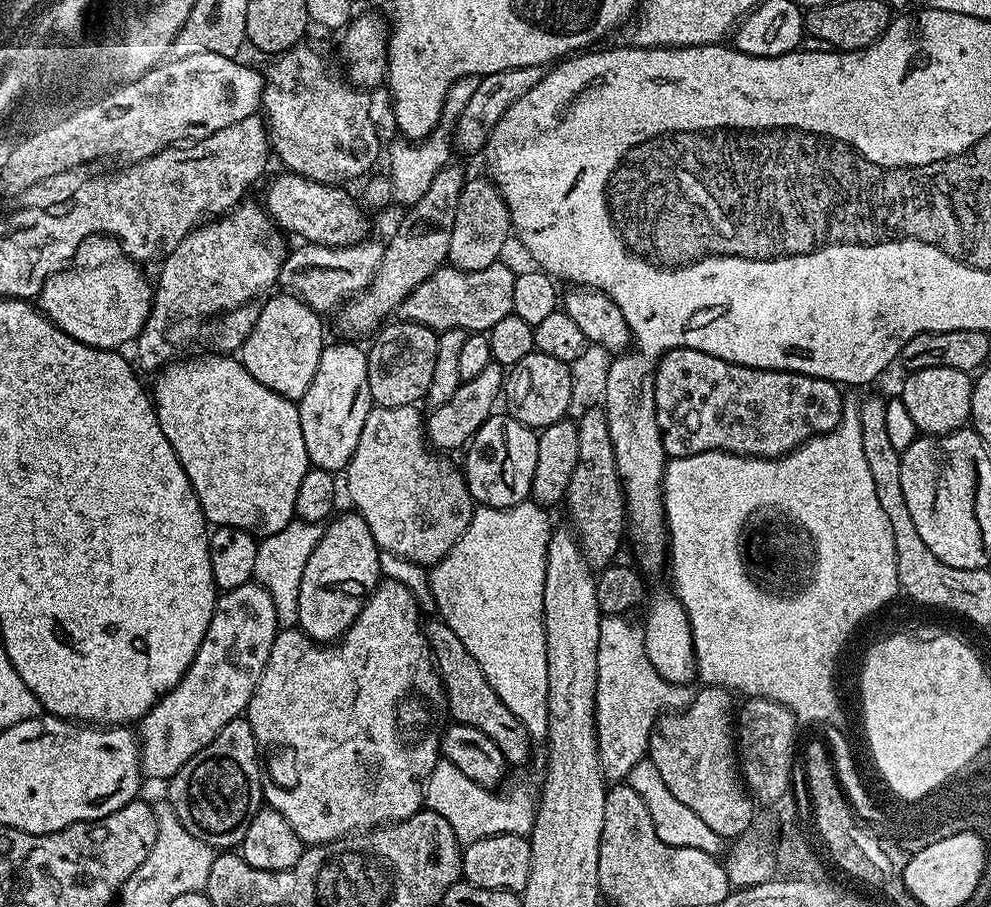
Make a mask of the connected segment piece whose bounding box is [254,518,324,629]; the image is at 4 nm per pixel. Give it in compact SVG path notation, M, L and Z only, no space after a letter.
M296 518L282 530L278 530L278 534L270 534L257 543L254 580L268 591L270 598L274 598L276 623L281 629L297 627L298 590L302 586L302 570L306 570L306 562L310 562L310 554L314 554L314 546L318 546L323 534L324 528L321 525Z

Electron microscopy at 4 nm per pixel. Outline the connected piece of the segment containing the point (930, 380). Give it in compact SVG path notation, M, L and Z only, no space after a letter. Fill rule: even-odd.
M938 366L930 370L908 372L905 377L904 389L898 392L898 399L906 406L910 418L914 418L917 433L945 436L965 427L971 421L974 380L969 373Z

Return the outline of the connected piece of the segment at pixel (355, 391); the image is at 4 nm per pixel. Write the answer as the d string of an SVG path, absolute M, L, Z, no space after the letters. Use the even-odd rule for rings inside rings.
M325 343L322 358L318 358L318 370L314 374L314 382L310 382L310 390L298 401L300 421L302 422L302 439L306 441L306 454L311 467L321 468L333 474L345 471L354 458L354 450L358 450L358 438L362 435L362 426L366 426L366 418L374 407L368 381L368 354L356 344Z

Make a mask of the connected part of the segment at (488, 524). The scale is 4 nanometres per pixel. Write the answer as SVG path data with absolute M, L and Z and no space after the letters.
M477 507L470 518L470 526L466 526L466 534L462 534L462 538L458 538L458 542L449 550L448 555L444 556L437 564L431 565L430 572L432 572L432 600L436 603L437 610L440 611L437 612L439 619L446 621L450 626L450 630L454 630L454 634L458 634L458 638L462 638L462 646L466 646L466 650L470 650L470 654L474 654L474 662L478 662L478 666L482 666L482 674L486 674L486 682L490 682L490 686L494 686L494 694L498 694L502 698L502 702L506 702L510 706L512 713L526 726L526 730L532 736L533 741L540 742L548 734L548 663L546 662L546 630L544 629L542 602L484 600L484 592L542 592L544 589L544 583L546 582L544 554L552 537L553 525L551 523L544 524L545 509L543 507L528 507Z

